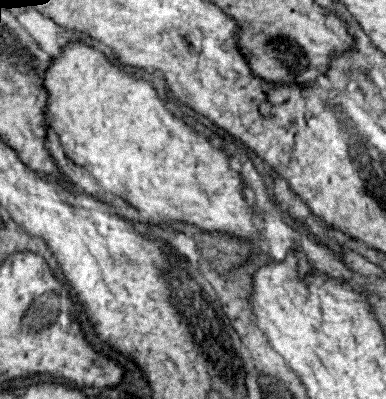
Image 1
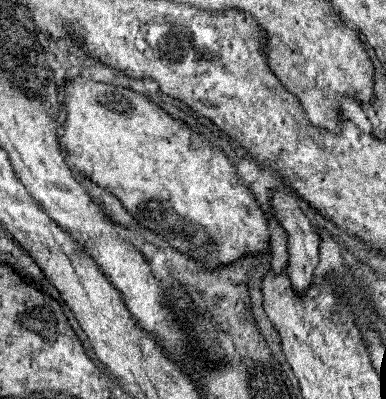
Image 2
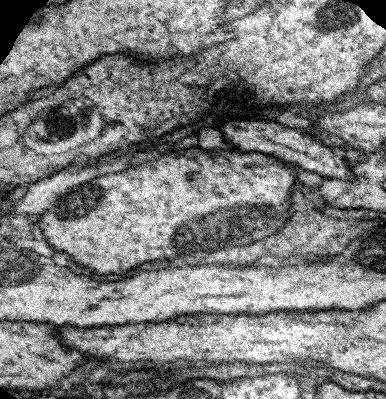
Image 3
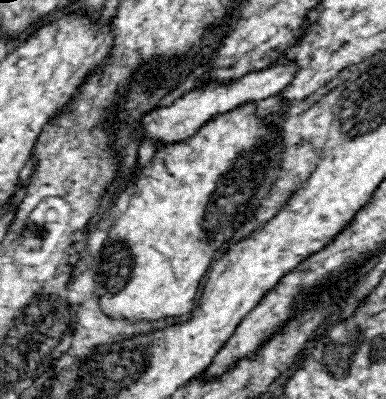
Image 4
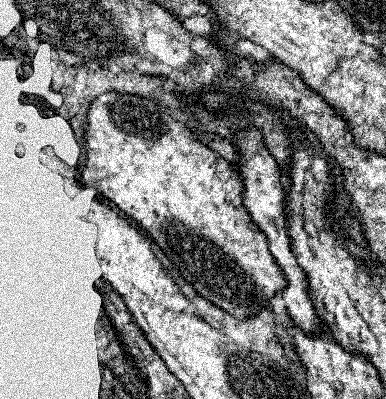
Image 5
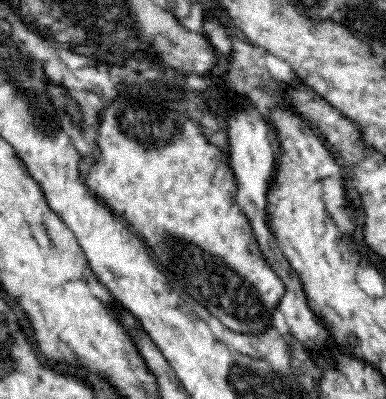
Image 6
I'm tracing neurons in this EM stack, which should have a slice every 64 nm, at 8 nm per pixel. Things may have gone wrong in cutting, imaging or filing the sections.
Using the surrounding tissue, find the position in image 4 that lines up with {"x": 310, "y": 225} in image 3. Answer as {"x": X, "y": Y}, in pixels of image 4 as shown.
{"x": 290, "y": 140}

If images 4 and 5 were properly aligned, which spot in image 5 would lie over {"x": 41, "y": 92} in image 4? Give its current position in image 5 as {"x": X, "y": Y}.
{"x": 321, "y": 67}

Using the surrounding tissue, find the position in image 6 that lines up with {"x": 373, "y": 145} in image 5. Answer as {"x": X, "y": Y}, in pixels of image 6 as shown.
{"x": 376, "y": 144}

